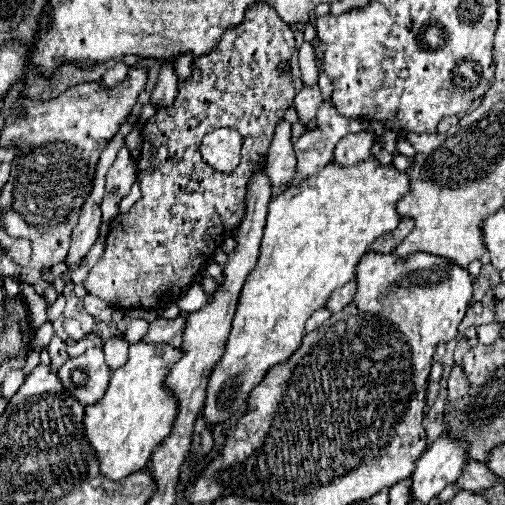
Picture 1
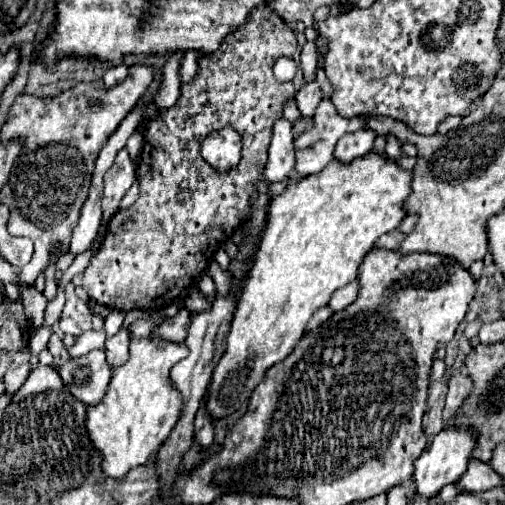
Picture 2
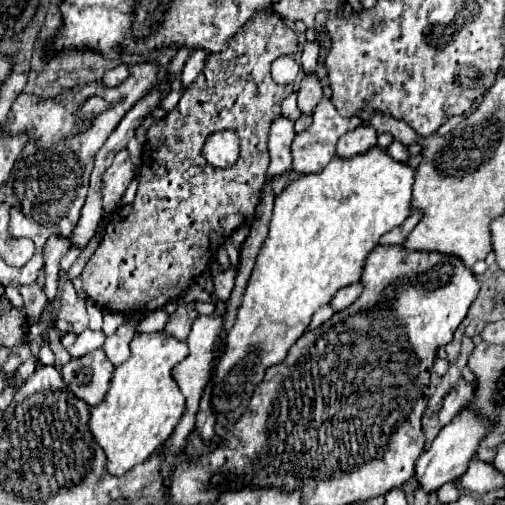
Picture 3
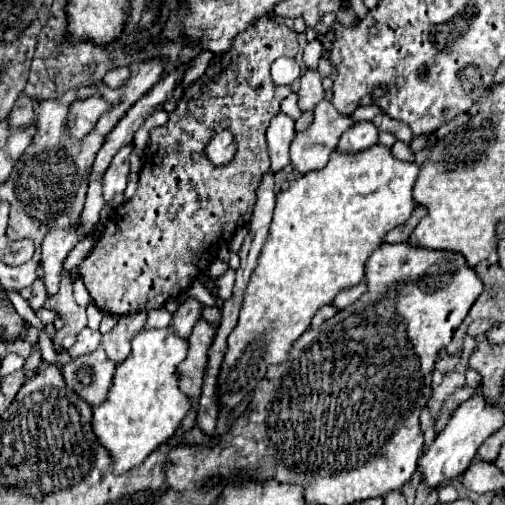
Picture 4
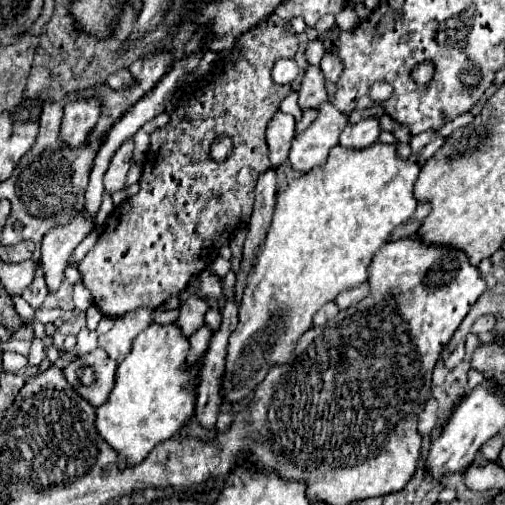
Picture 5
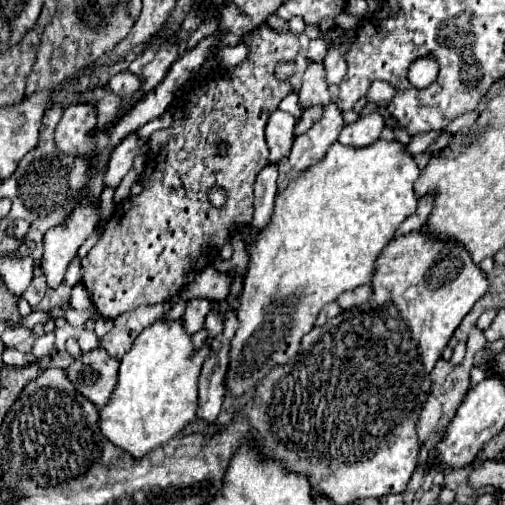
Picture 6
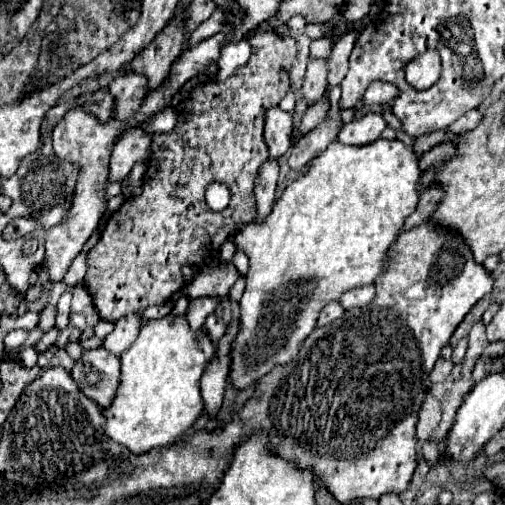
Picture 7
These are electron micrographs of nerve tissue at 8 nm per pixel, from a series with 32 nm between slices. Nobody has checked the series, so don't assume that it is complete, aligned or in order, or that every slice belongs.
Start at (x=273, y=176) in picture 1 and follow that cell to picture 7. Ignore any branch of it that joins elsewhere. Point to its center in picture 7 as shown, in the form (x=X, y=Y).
(x=279, y=124)

